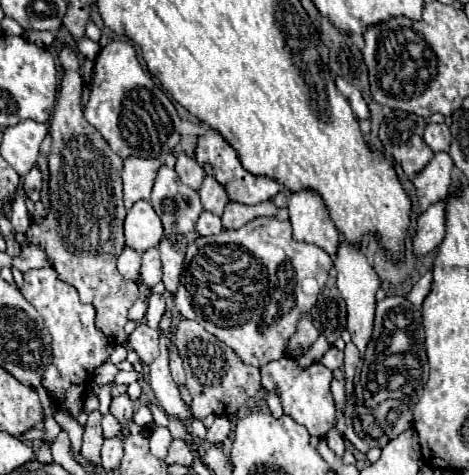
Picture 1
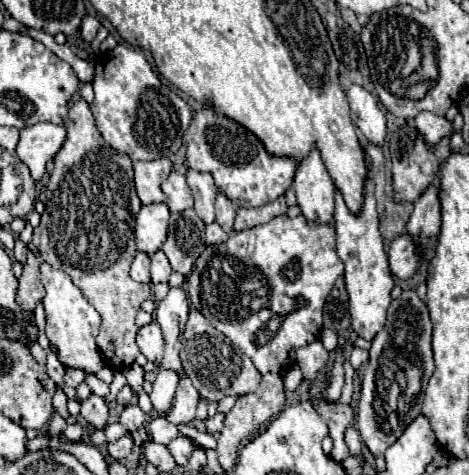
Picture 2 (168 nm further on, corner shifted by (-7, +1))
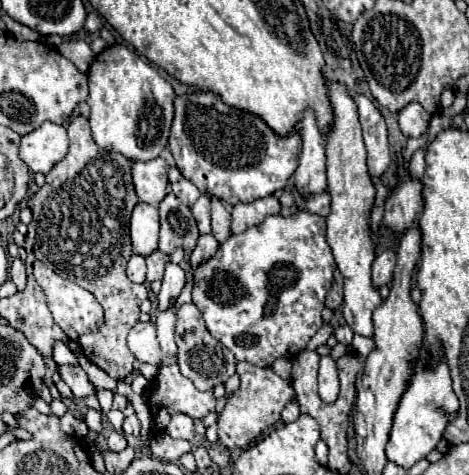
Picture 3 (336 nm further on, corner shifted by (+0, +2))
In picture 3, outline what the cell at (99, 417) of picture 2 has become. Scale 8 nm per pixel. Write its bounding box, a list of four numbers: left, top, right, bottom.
[57,364,95,396]

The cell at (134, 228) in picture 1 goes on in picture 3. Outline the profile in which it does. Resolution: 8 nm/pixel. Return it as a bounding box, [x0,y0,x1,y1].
[130,204,159,256]

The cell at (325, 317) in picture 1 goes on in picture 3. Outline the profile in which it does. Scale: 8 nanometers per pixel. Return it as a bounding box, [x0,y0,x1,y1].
[325,270,343,310]

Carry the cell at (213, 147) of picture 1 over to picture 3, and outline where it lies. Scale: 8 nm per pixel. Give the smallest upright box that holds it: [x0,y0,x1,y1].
[169,92,301,206]

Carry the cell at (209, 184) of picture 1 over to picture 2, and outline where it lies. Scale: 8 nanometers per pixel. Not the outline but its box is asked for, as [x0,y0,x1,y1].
[216,191,236,233]

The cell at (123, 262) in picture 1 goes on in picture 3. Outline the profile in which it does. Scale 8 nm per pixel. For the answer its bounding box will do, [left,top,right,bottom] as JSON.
[127,254,145,282]

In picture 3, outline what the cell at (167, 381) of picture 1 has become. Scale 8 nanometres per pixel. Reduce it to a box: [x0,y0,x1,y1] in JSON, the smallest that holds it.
[159,262,187,310]

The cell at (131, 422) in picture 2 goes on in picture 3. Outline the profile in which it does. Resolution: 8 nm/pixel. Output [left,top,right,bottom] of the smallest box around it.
[123,414,141,438]

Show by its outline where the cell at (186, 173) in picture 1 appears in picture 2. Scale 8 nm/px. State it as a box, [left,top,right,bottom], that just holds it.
[186,169,216,223]

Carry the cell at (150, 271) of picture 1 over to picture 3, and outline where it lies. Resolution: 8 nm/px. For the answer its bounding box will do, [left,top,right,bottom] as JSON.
[147,250,169,282]

